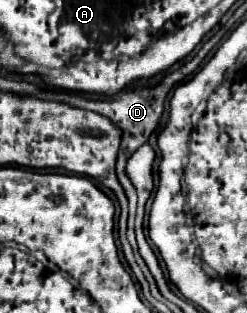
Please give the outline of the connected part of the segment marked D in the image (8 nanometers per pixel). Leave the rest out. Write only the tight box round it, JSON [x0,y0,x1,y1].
[56,38,218,212]

